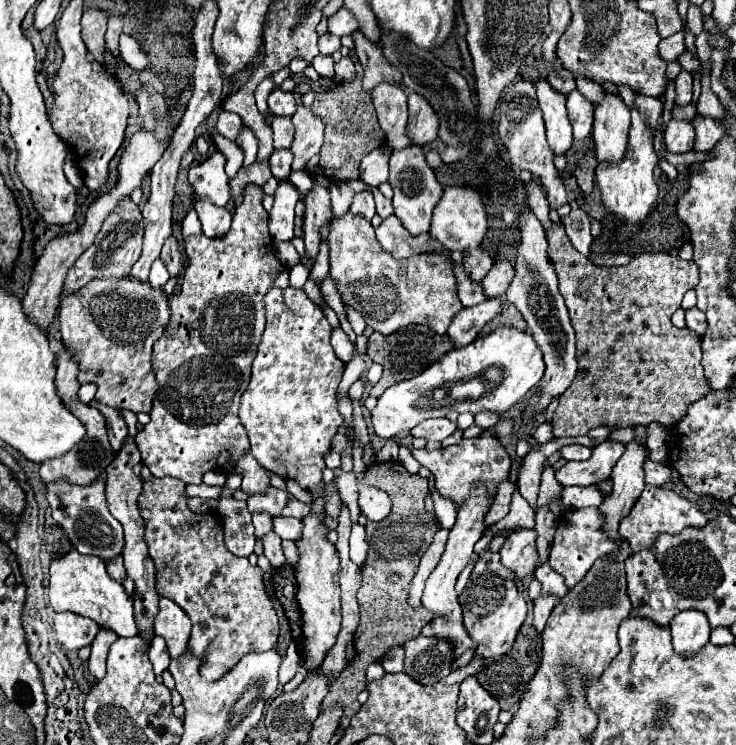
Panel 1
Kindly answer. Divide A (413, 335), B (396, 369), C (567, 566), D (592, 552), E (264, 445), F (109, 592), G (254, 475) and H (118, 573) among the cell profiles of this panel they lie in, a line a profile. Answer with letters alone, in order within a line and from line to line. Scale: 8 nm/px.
A B
C D
E
F
G
H

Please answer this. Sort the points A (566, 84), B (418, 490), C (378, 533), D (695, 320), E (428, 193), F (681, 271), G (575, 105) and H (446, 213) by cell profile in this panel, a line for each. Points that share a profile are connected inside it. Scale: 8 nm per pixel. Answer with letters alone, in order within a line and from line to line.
A
B C
D
E
F
G
H

